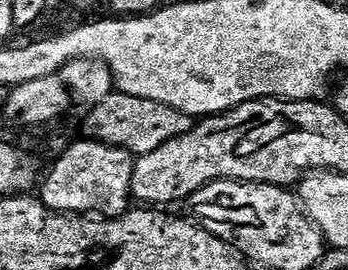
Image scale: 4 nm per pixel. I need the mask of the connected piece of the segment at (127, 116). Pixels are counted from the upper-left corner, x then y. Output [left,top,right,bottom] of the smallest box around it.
[82,92,195,156]

